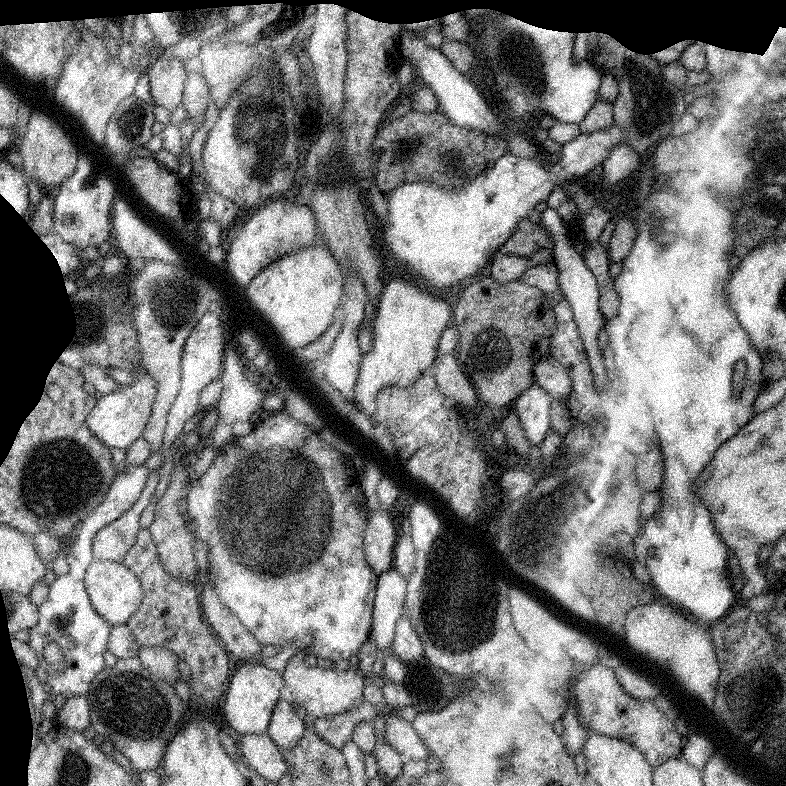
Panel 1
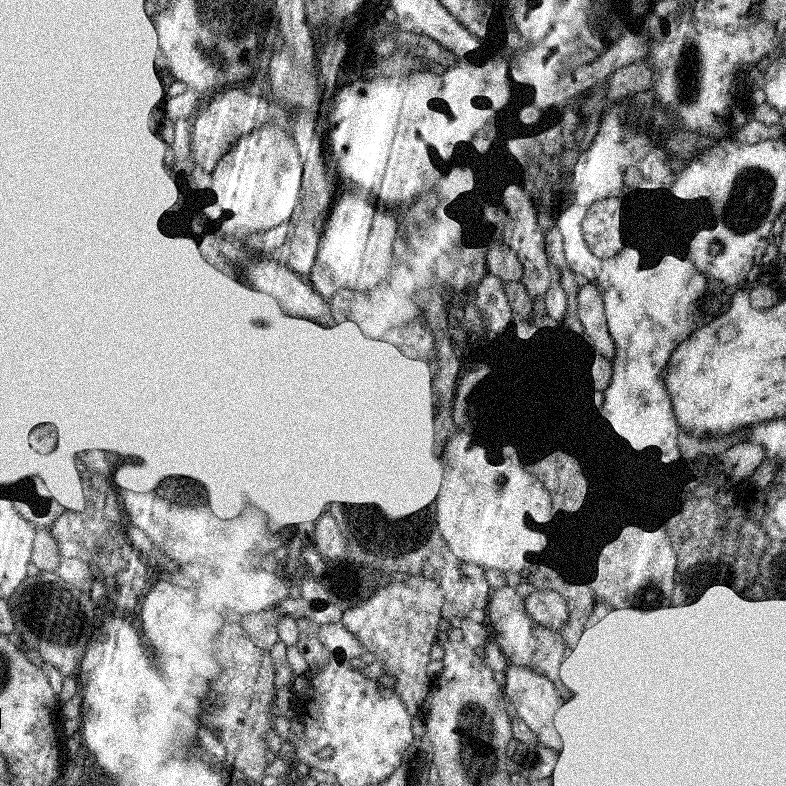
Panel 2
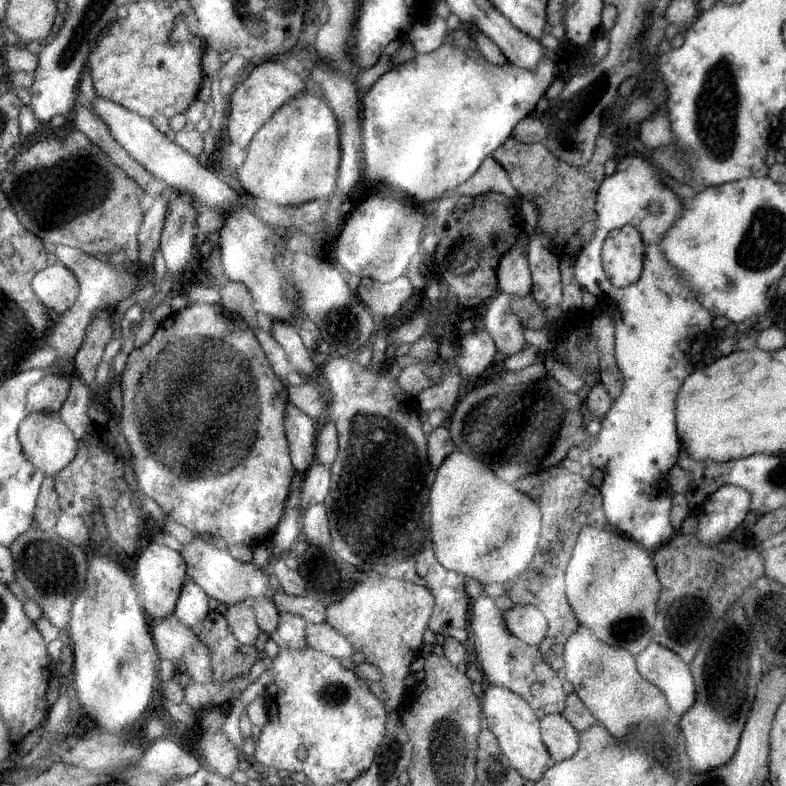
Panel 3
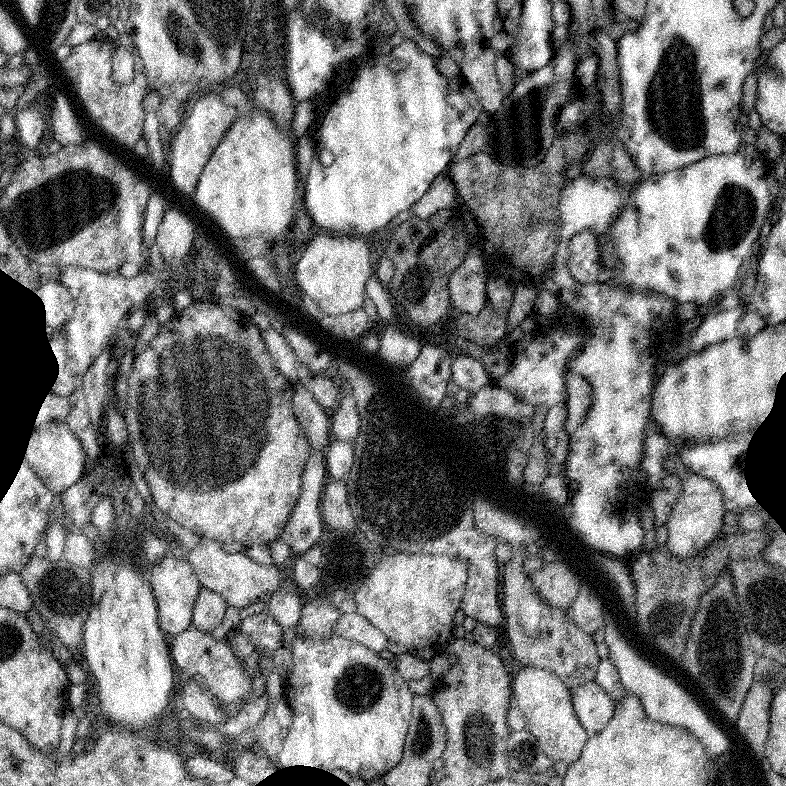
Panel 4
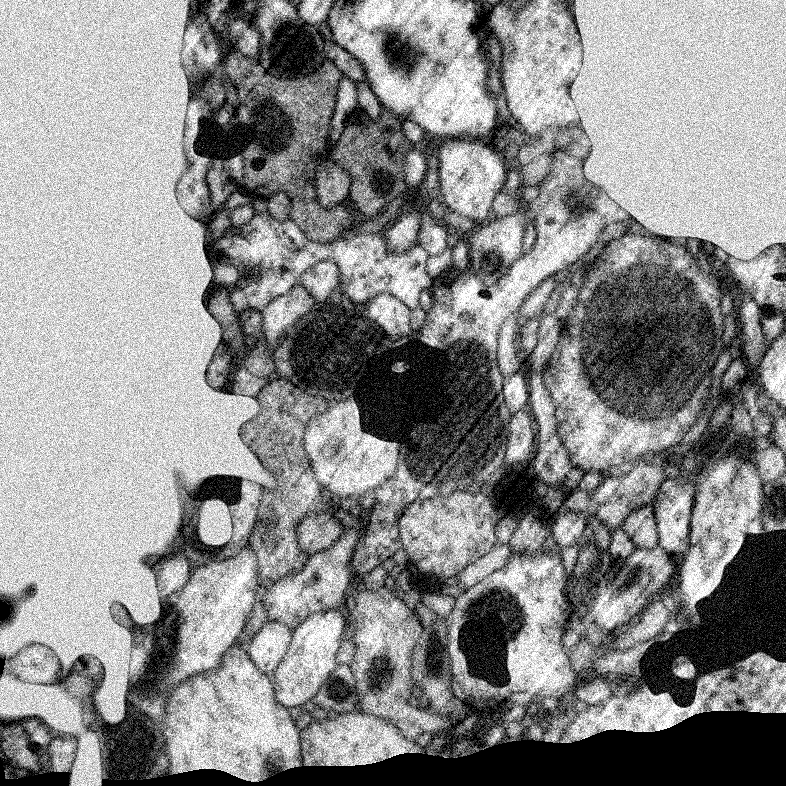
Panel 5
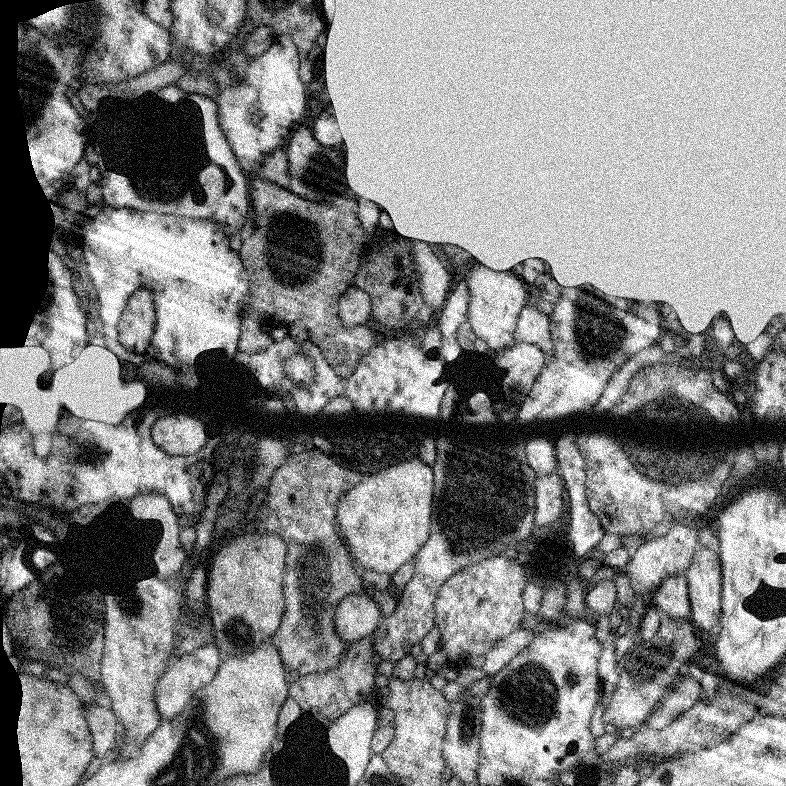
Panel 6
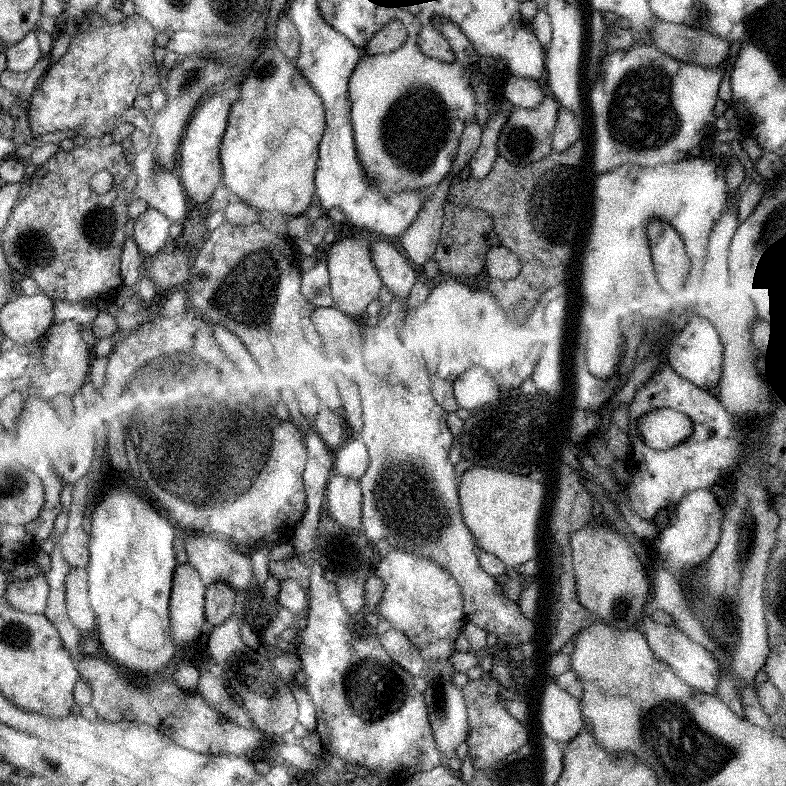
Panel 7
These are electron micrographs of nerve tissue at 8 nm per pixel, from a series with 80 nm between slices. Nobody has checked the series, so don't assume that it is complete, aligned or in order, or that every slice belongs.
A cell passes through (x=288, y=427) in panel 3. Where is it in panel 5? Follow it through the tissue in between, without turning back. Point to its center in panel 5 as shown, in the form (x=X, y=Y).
(x=549, y=332)

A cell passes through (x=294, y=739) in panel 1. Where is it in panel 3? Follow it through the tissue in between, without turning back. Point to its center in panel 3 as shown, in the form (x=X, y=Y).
(x=192, y=608)

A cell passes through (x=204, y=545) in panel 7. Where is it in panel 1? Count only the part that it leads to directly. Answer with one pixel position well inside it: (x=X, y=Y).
(x=325, y=692)

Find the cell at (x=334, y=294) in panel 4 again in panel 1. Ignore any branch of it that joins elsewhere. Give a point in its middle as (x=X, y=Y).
(x=409, y=323)

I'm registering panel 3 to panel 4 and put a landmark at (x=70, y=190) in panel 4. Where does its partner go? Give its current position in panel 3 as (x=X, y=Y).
(x=79, y=175)

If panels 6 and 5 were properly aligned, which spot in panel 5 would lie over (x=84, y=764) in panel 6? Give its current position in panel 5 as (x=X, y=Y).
(x=53, y=670)

